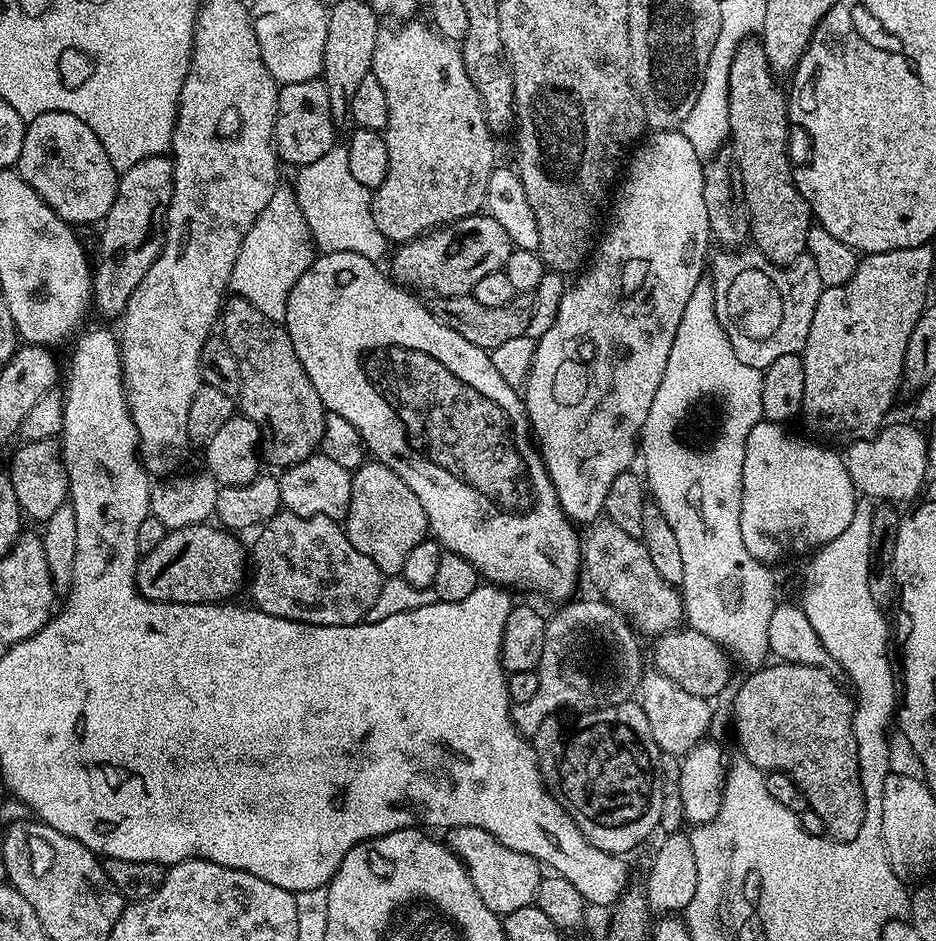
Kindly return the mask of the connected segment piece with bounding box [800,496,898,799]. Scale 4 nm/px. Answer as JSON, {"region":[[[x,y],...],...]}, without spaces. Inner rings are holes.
{"region":[[[857,497],[854,506],[854,515],[850,518],[849,526],[838,534],[837,538],[817,549],[804,572],[804,588],[800,605],[805,612],[812,628],[820,638],[822,646],[828,654],[834,656],[841,671],[864,672],[864,706],[858,716],[862,718],[860,732],[863,738],[860,742],[859,752],[859,780],[862,782],[863,798],[868,792],[883,792],[884,780],[891,772],[890,752],[888,738],[890,727],[893,725],[898,710],[898,680],[894,678],[894,670],[888,654],[888,622],[883,614],[883,607],[874,601],[869,586],[869,554],[870,554],[870,525],[873,517],[875,503],[871,497]]]}

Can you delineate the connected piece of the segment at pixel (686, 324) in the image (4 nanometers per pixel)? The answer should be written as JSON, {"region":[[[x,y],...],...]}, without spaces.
{"region":[[[701,278],[696,283],[696,288],[690,294],[690,302],[686,302],[686,310],[682,314],[682,322],[678,322],[678,334],[674,334],[674,346],[670,346],[670,358],[666,358],[666,374],[662,374],[662,383],[658,391],[654,393],[654,402],[650,402],[650,414],[646,414],[644,429],[640,432],[638,441],[638,452],[644,456],[643,479],[646,481],[647,491],[651,499],[662,510],[666,516],[666,522],[670,522],[670,530],[674,530],[678,546],[682,553],[682,574],[684,582],[682,595],[684,598],[684,615],[687,627],[696,632],[706,634],[706,638],[714,638],[724,647],[737,661],[741,660],[748,666],[760,666],[765,663],[764,655],[769,655],[767,631],[769,629],[770,616],[773,614],[778,603],[776,597],[776,584],[772,581],[773,569],[767,564],[761,564],[746,550],[746,542],[742,542],[742,526],[740,525],[740,511],[742,510],[742,462],[746,458],[746,438],[750,438],[750,430],[754,430],[756,424],[762,420],[762,372],[761,369],[746,366],[734,354],[734,346],[726,338],[722,326],[716,317],[714,310],[714,290],[712,281]]]}

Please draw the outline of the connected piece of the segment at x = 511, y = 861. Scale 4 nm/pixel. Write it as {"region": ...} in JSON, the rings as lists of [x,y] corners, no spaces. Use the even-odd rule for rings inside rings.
{"region":[[[478,826],[453,828],[447,836],[446,843],[464,864],[474,890],[478,890],[478,898],[482,898],[482,902],[486,902],[486,906],[490,906],[490,910],[497,916],[509,916],[514,910],[522,910],[535,901],[542,879],[540,861],[530,858],[530,854],[510,850],[510,846],[502,846],[502,842],[494,838],[494,834],[478,830]]]}

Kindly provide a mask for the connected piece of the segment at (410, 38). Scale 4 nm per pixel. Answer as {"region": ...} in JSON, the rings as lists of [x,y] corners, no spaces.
{"region":[[[413,18],[407,22],[397,23],[396,28],[381,27],[377,34],[377,41],[374,42],[372,73],[374,78],[378,78],[378,82],[382,82],[382,90],[386,90],[386,102],[390,106],[390,118],[386,122],[383,130],[383,138],[386,142],[386,158],[388,159],[388,169],[386,170],[386,178],[382,182],[382,186],[378,186],[372,192],[372,210],[374,216],[374,224],[378,226],[378,230],[382,232],[388,242],[394,242],[397,245],[407,243],[416,237],[422,236],[433,229],[442,228],[445,225],[455,223],[457,220],[464,219],[467,216],[477,215],[485,207],[488,198],[488,183],[490,182],[490,174],[493,168],[497,167],[496,160],[496,144],[494,134],[488,129],[484,107],[482,106],[482,98],[478,94],[478,90],[474,90],[474,82],[470,82],[470,76],[466,74],[466,66],[464,59],[460,53],[459,47],[453,41],[441,36],[435,28],[427,23],[419,24],[419,19]]]}

